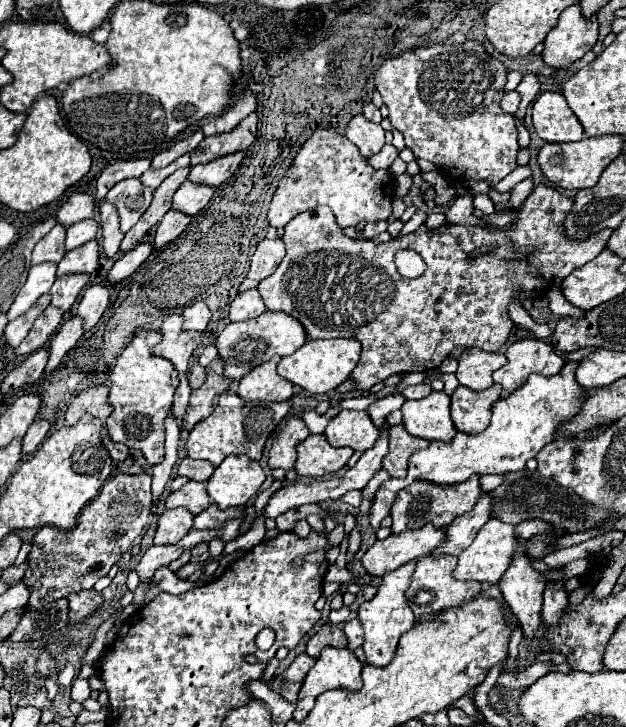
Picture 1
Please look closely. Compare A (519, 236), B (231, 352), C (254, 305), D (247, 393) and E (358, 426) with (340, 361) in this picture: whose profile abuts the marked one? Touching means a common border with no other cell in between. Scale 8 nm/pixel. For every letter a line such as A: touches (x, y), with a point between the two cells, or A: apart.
A: touches (347, 338)
B: touches (296, 350)
C: apart
D: touches (280, 375)
E: apart

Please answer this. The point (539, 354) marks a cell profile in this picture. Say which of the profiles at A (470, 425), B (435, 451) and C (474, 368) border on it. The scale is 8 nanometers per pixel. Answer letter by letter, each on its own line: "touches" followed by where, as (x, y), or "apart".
A: touches (499, 386)
B: touches (533, 374)
C: touches (498, 368)

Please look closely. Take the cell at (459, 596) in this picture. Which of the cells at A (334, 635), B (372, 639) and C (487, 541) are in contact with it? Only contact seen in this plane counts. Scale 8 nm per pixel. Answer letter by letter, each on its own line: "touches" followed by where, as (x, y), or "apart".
A: apart
B: touches (408, 588)
C: touches (464, 580)

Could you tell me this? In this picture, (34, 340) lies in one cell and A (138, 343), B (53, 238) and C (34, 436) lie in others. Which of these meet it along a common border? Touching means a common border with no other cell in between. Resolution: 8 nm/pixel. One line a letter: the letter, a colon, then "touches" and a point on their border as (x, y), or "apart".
A: apart
B: apart
C: apart

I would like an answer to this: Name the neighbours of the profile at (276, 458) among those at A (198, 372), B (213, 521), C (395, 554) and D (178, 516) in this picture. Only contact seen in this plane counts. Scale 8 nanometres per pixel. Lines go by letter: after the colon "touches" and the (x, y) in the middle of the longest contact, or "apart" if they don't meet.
A: apart
B: apart
C: apart
D: apart

